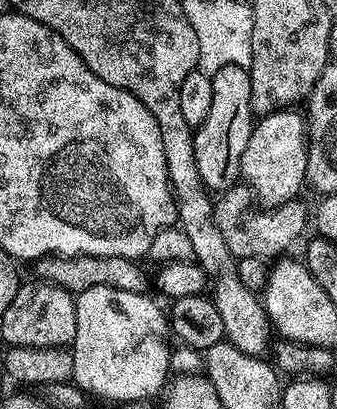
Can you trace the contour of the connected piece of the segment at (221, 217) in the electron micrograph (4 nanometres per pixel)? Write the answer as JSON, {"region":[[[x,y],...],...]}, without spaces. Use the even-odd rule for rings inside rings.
{"region":[[[246,183],[234,185],[219,197],[222,198],[214,201],[214,218],[220,227],[220,233],[224,235],[224,243],[228,243],[228,251],[232,251],[235,259],[277,258],[285,254],[289,250],[286,248],[305,231],[306,221],[308,225],[308,211],[306,215],[306,205],[302,199],[275,205],[273,208],[263,207],[256,200],[255,191]]]}

